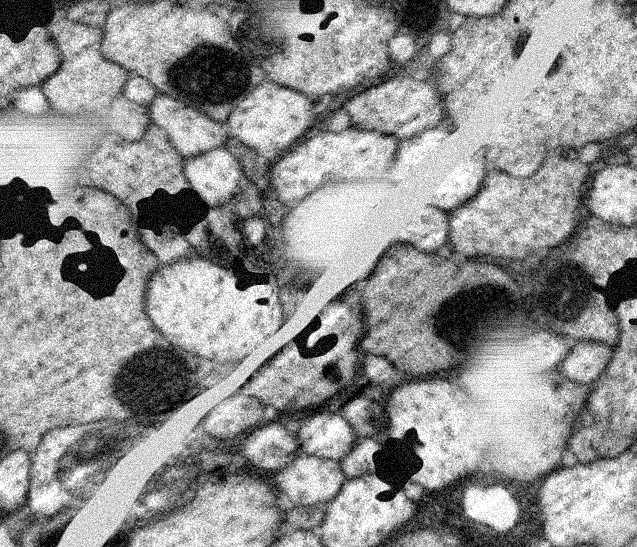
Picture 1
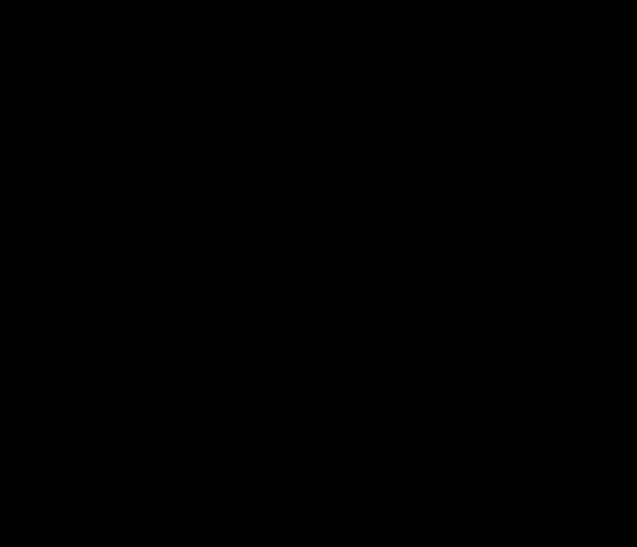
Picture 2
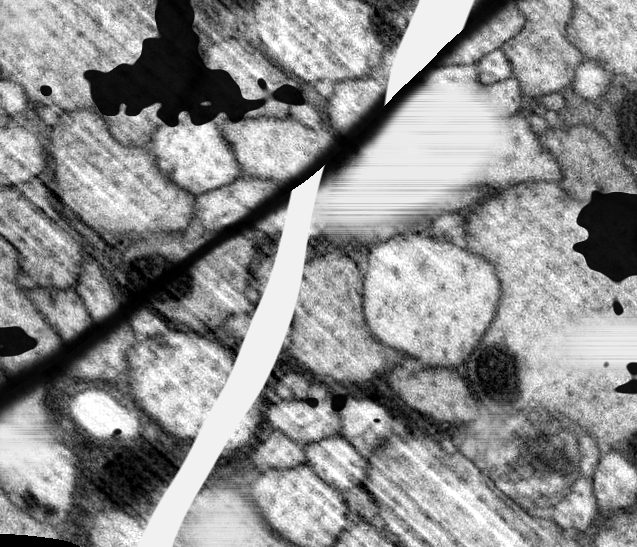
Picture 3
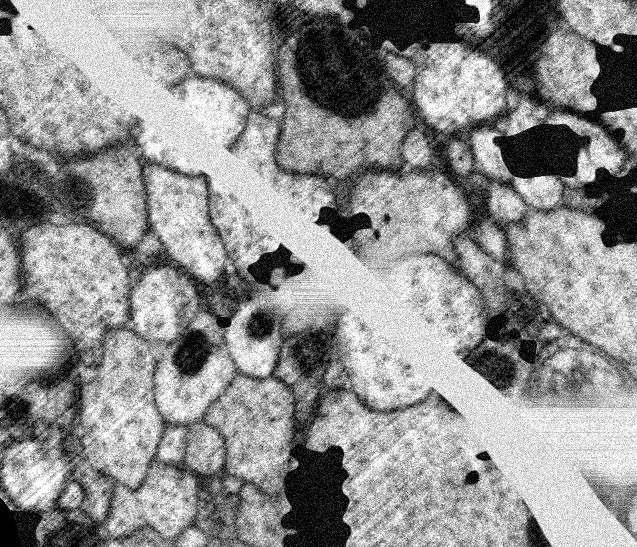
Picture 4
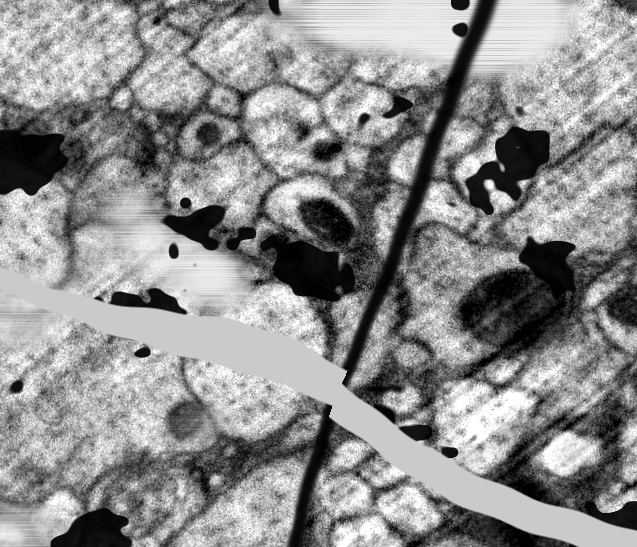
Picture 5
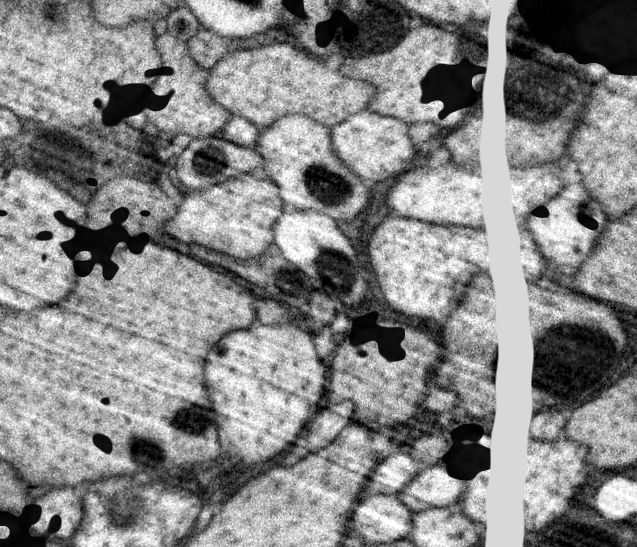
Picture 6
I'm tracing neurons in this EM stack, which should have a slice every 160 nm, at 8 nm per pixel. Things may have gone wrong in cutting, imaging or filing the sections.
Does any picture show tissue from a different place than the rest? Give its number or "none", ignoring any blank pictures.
none

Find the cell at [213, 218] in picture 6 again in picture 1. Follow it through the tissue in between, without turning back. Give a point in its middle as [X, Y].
[141, 175]

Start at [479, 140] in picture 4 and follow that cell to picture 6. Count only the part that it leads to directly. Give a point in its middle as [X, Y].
[432, 488]

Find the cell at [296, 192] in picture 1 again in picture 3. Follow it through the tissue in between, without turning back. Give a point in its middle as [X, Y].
[284, 151]

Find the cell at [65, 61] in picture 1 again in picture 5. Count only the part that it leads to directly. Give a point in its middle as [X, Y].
[166, 82]

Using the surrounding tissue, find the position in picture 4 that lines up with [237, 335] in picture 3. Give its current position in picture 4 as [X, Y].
[426, 155]

